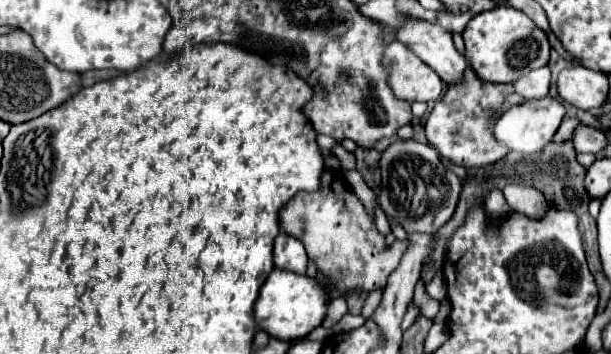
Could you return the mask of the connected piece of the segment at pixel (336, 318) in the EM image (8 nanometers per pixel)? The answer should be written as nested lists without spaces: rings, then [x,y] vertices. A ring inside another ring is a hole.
[[[334,298],[334,300],[330,300],[330,308],[328,308],[328,314],[326,314],[322,326],[324,326],[324,328],[332,328],[334,324],[340,322],[340,318],[342,318],[346,312],[348,312],[348,308],[346,308],[346,300],[344,300],[344,298]]]

